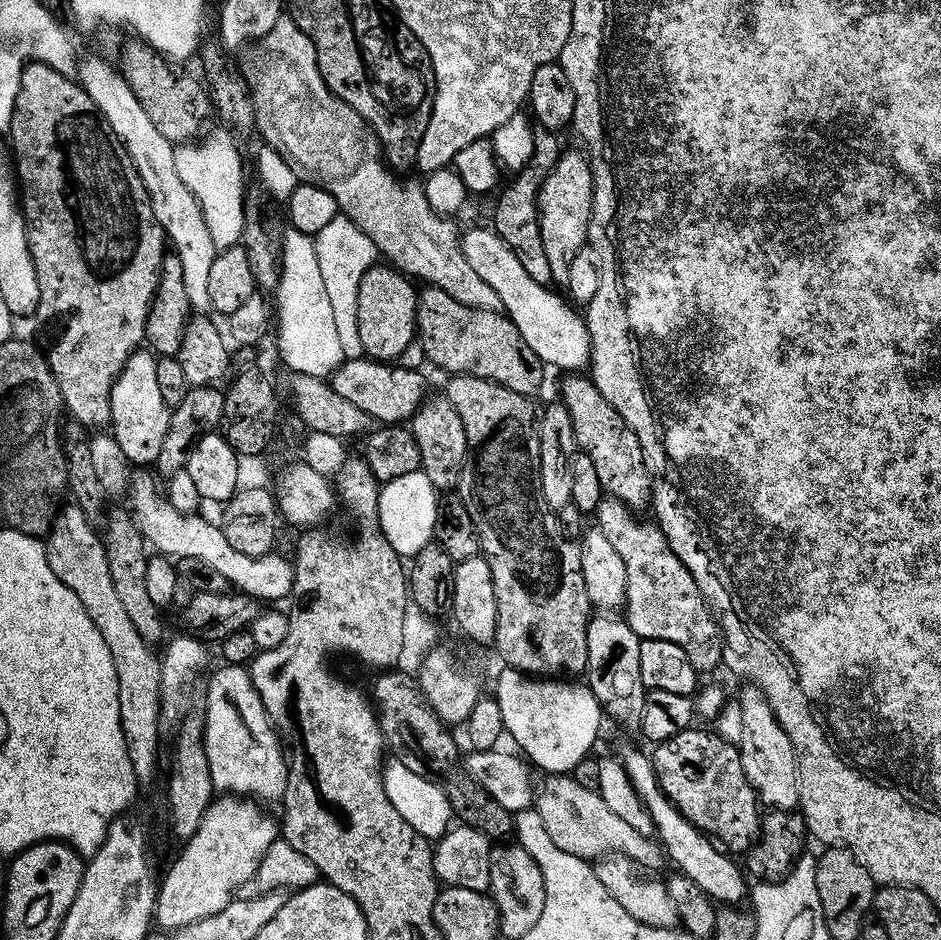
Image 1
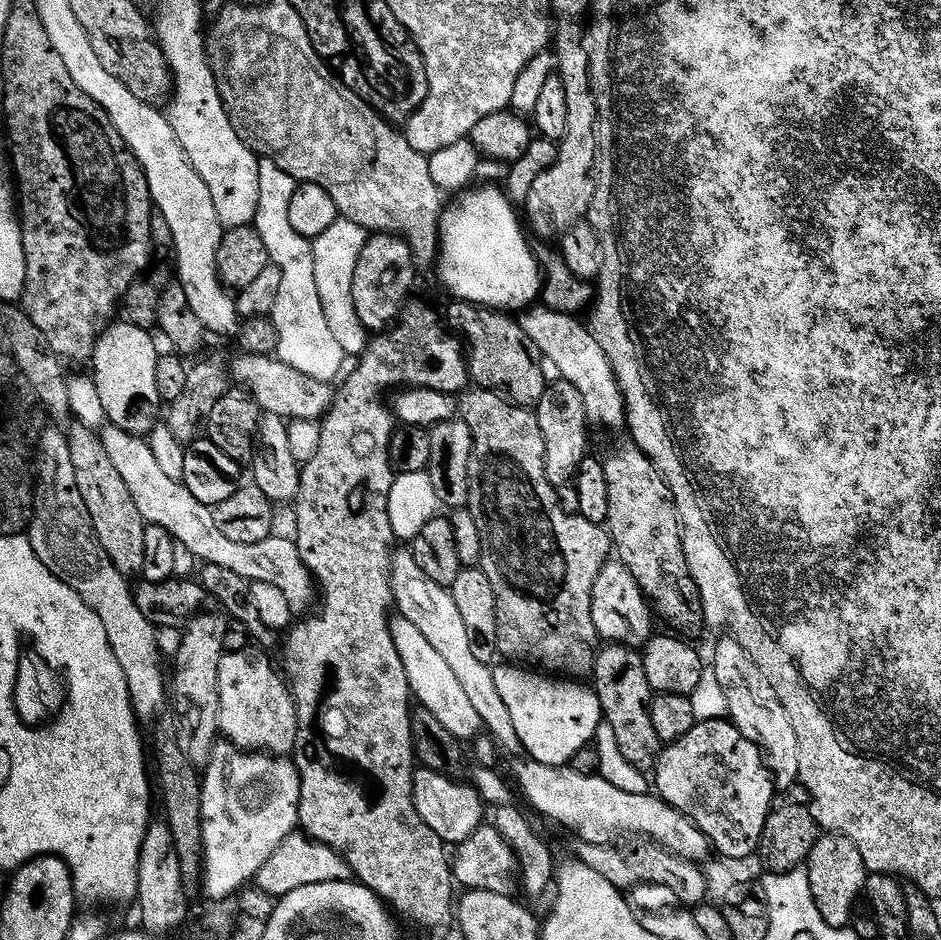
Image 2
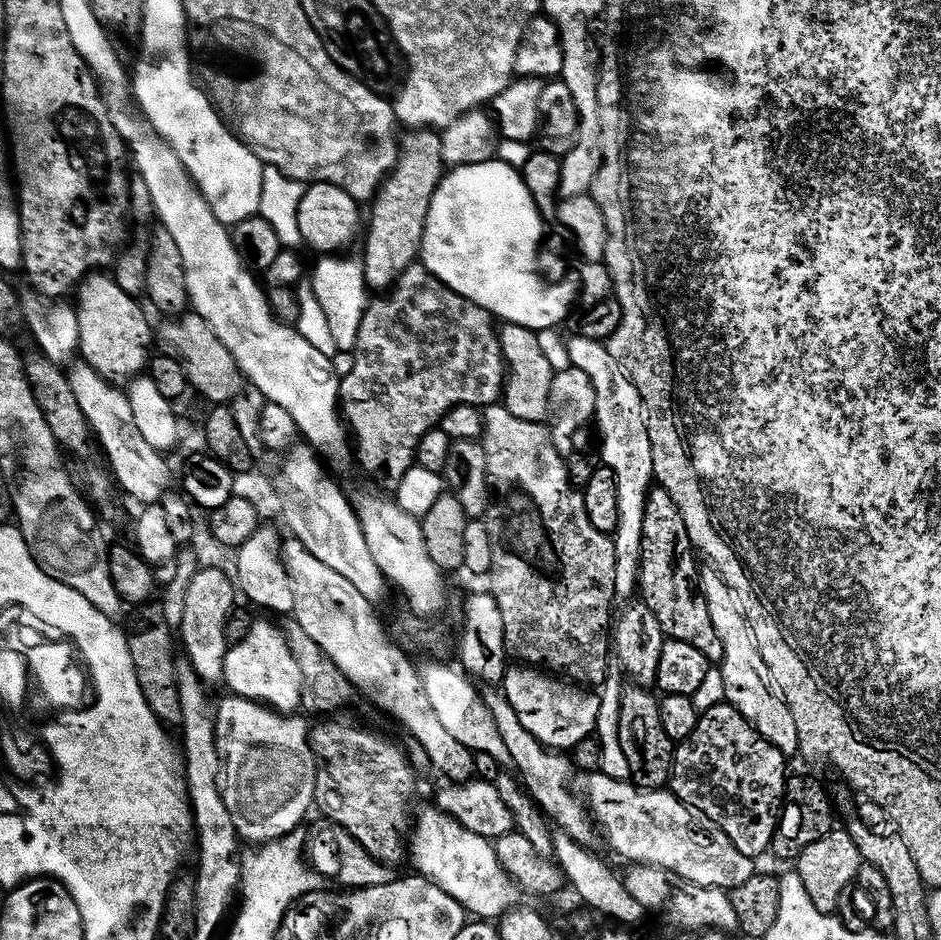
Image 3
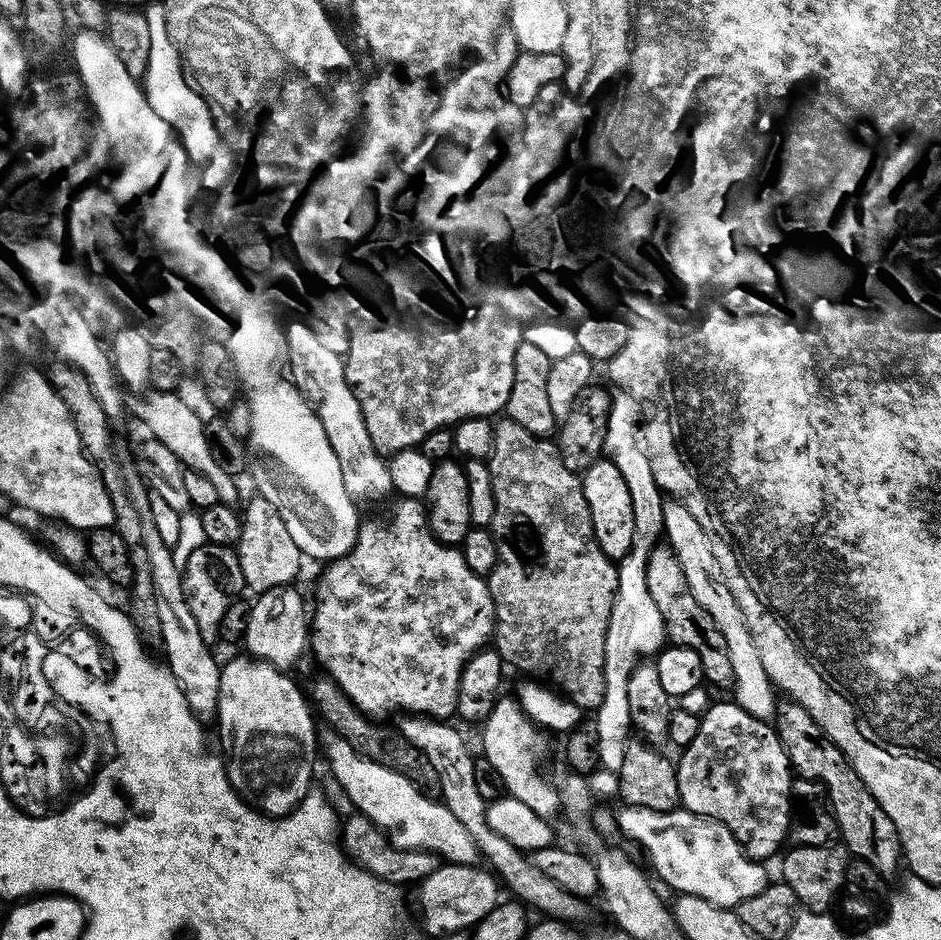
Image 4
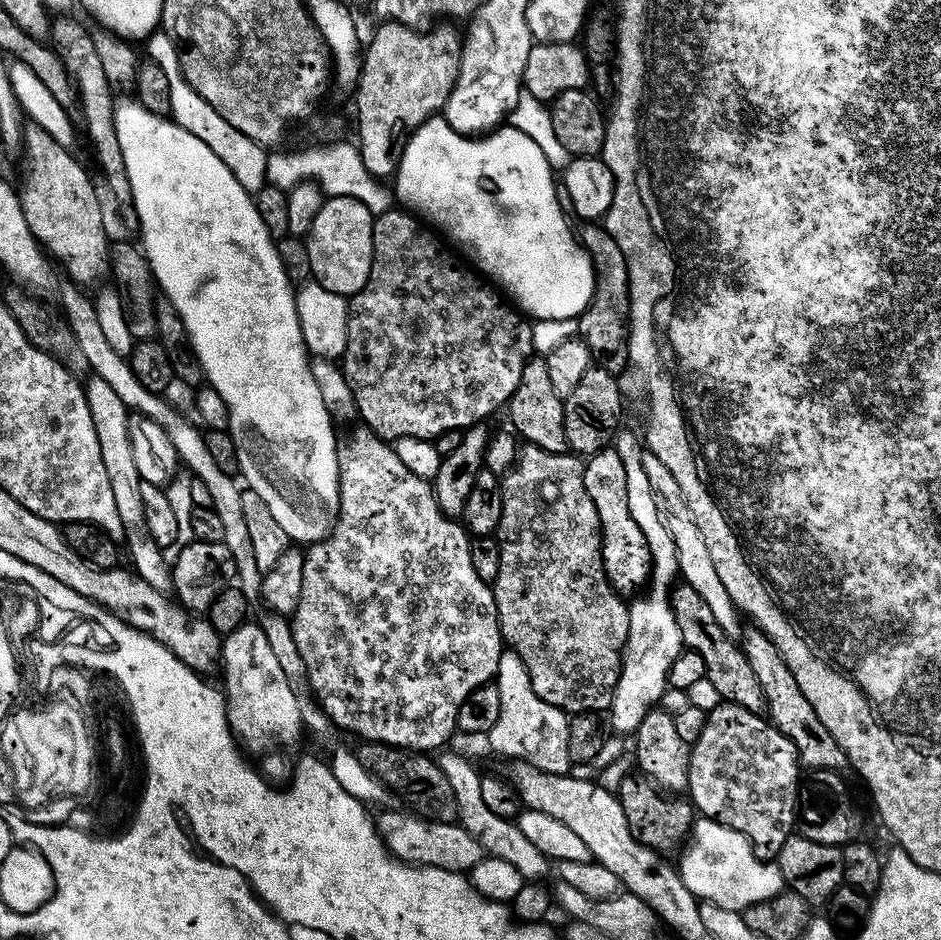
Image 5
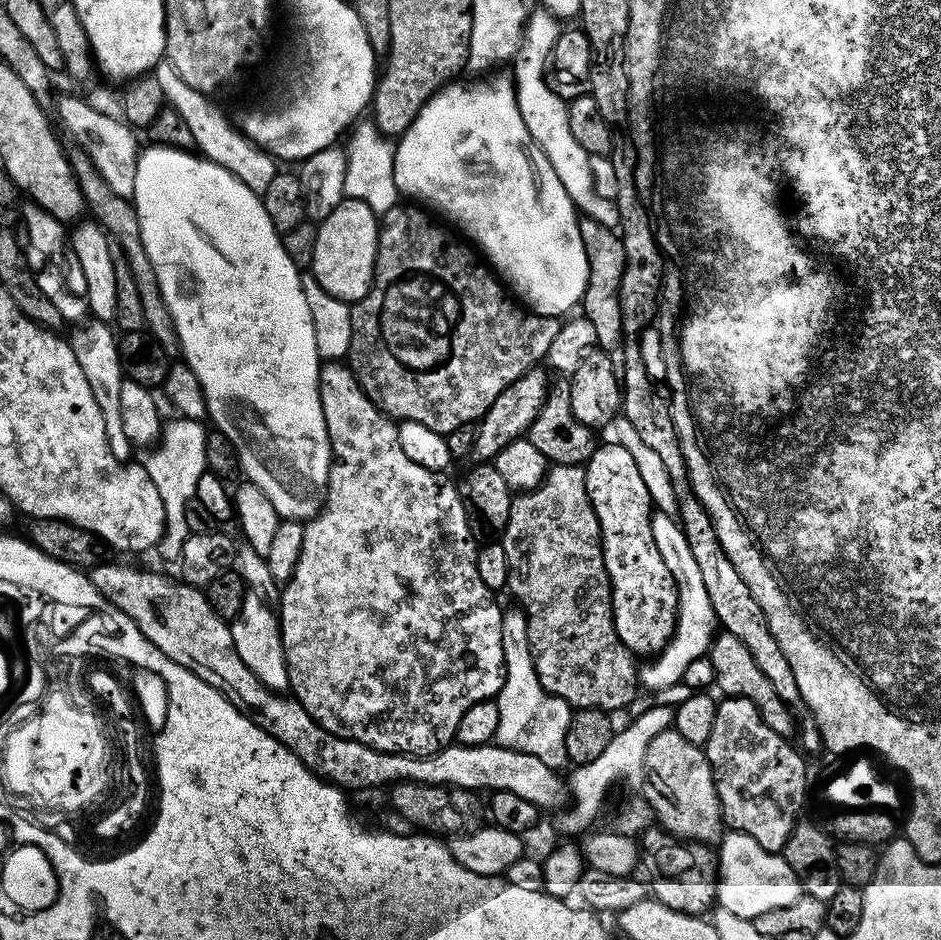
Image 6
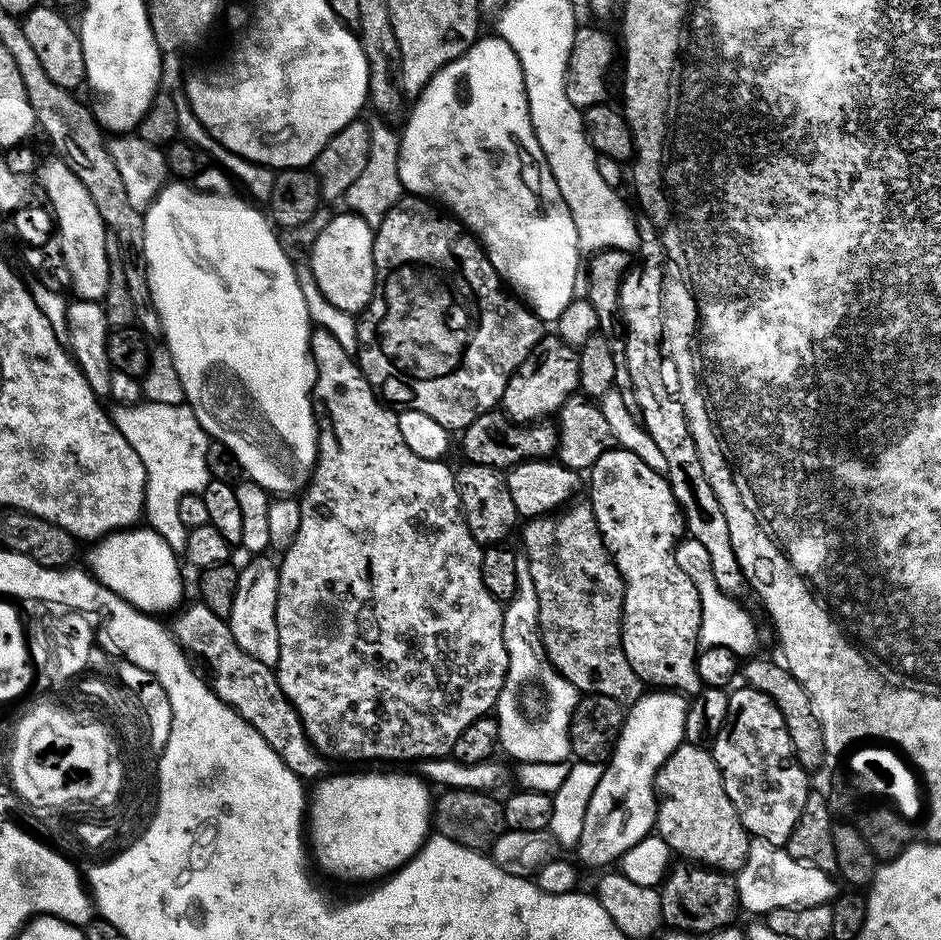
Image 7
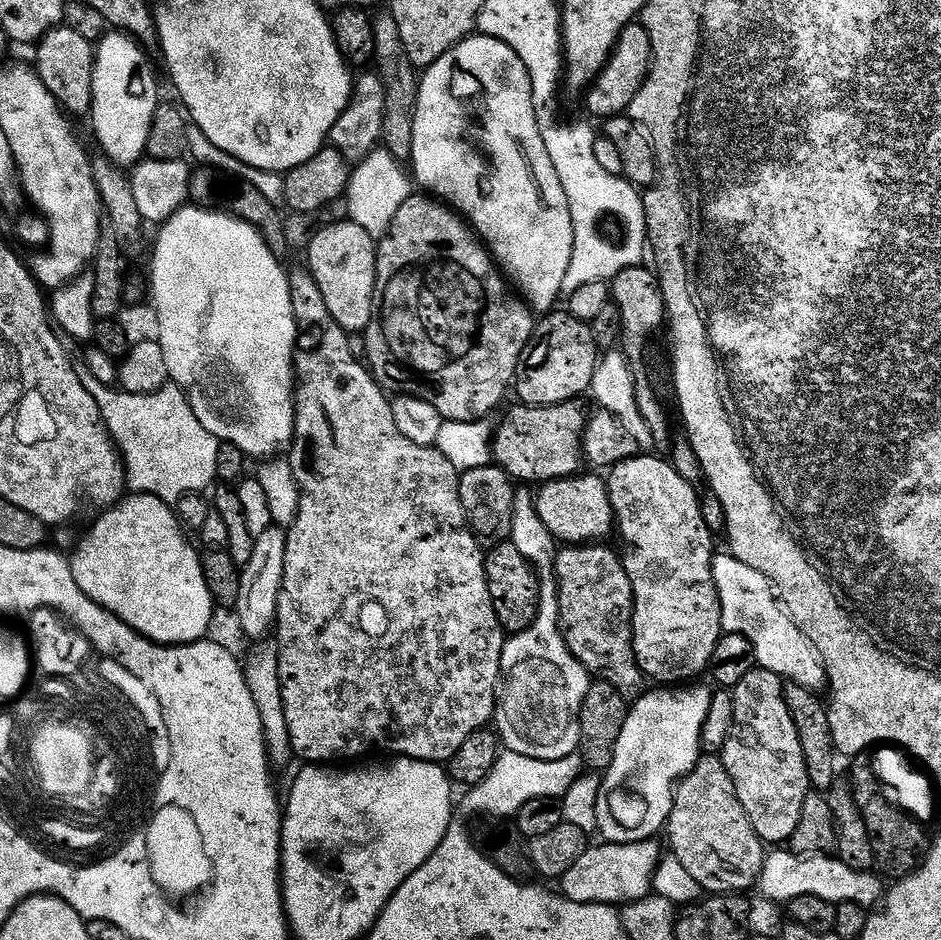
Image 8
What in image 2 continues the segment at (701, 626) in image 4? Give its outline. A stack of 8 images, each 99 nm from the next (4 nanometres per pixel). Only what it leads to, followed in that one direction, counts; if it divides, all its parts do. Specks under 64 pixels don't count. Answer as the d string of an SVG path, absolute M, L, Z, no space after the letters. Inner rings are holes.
M635 443L620 444L602 456L608 487L606 531L619 563L628 568L655 615L680 634L696 632L704 620L700 592L688 572L684 553L686 543L680 526L680 513L664 476Z

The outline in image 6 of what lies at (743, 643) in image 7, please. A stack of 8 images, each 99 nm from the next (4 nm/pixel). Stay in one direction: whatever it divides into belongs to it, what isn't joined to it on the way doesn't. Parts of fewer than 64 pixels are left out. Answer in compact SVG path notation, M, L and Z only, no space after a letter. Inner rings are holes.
M656 512L652 518L652 533L654 542L659 546L660 551L668 555L668 568L677 581L692 580L692 592L686 592L686 590L680 592L675 634L662 651L655 653L654 658L645 663L649 664L645 668L643 665L638 672L638 680L643 687L645 684L646 687L660 692L663 688L679 685L686 674L686 666L690 666L694 658L703 656L709 651L714 639L712 626L714 627L717 623L717 619L702 582L702 571L698 568L698 562L695 561L692 550L688 548L684 531L680 528L679 523L665 512Z

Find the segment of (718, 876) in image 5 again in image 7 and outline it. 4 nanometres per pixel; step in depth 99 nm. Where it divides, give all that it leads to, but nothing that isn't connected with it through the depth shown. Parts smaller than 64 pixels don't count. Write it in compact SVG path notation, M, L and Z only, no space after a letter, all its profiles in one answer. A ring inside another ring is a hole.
M753 839L748 847L744 865L734 876L741 909L746 913L778 910L778 906L818 906L829 903L837 895L838 887L829 873L818 870L813 864L804 864L788 853L787 847Z

